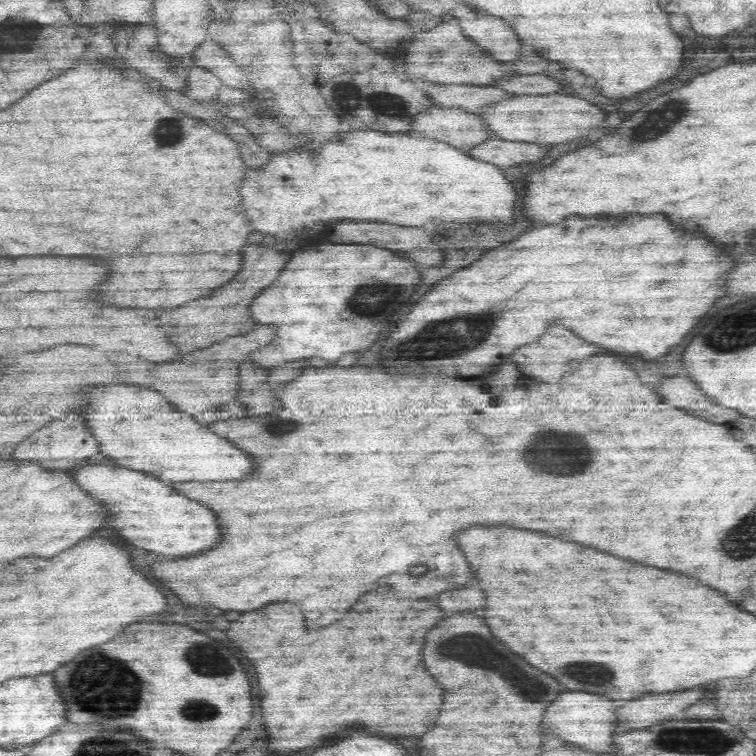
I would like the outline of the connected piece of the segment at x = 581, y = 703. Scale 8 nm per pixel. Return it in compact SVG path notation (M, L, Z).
M560 692L560 696L556 696L556 700L552 700L546 706L544 718L546 718L546 732L554 734L560 740L580 744L592 752L612 750L610 734L614 730L614 708L606 698L588 692Z

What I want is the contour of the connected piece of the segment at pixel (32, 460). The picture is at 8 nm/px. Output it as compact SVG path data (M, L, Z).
M76 414L63 416L50 422L50 424L42 426L42 428L38 429L38 432L26 436L16 446L16 450L10 454L10 460L14 460L18 466L36 464L36 466L46 468L46 470L64 470L70 464L74 464L76 458L80 458L80 456L86 458L90 454L96 454L98 445L94 444L94 437L90 435L90 431L86 430L86 427L82 428L82 424L78 424L78 420L74 424L74 416Z

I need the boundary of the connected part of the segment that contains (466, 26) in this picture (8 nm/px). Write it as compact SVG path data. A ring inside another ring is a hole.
M465 12L462 18L455 18L454 22L458 23L464 37L495 61L514 60L520 52L518 37L514 36L514 31L504 20Z

